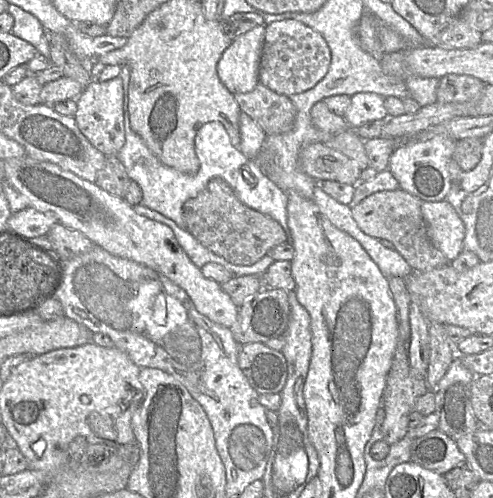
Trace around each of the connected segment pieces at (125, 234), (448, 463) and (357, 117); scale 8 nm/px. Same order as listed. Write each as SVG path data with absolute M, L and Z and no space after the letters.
M28 155L6 160L4 175L5 181L28 200L29 207L54 216L58 224L81 232L95 245L102 247L112 255L143 264L165 275L182 288L194 303L197 311L211 321L227 328L231 328L235 324L239 307L235 305L219 283L203 275L201 269L192 262L180 246L172 229L167 225L138 214L124 198L111 195L95 183L84 180L54 163L38 161Z
M439 429L413 439L411 461L425 469L444 475L451 469L466 462L456 441Z
M360 92L352 95L351 104L343 116L353 128L358 128L366 122L389 117L385 98L374 92Z

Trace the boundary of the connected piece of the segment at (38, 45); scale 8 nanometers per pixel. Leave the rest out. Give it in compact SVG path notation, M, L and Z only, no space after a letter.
M8 4L7 11L14 18L11 32L32 44L39 54L50 58L48 33L39 19L15 4Z

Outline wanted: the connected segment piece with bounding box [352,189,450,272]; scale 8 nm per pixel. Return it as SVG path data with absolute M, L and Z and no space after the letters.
M403 189L375 192L352 207L352 215L359 228L369 236L387 239L405 259L411 269L427 272L450 264L445 255L431 242L421 205L423 200Z

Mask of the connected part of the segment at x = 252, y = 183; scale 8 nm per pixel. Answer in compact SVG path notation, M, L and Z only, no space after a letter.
M209 121L200 126L195 135L194 146L200 163L199 170L203 170L204 174L208 174L207 184L215 177L224 179L243 204L279 222L286 231L289 240L290 237L292 238L287 214L288 194L259 170L253 158L248 158L238 147L231 143L229 134L220 121Z

